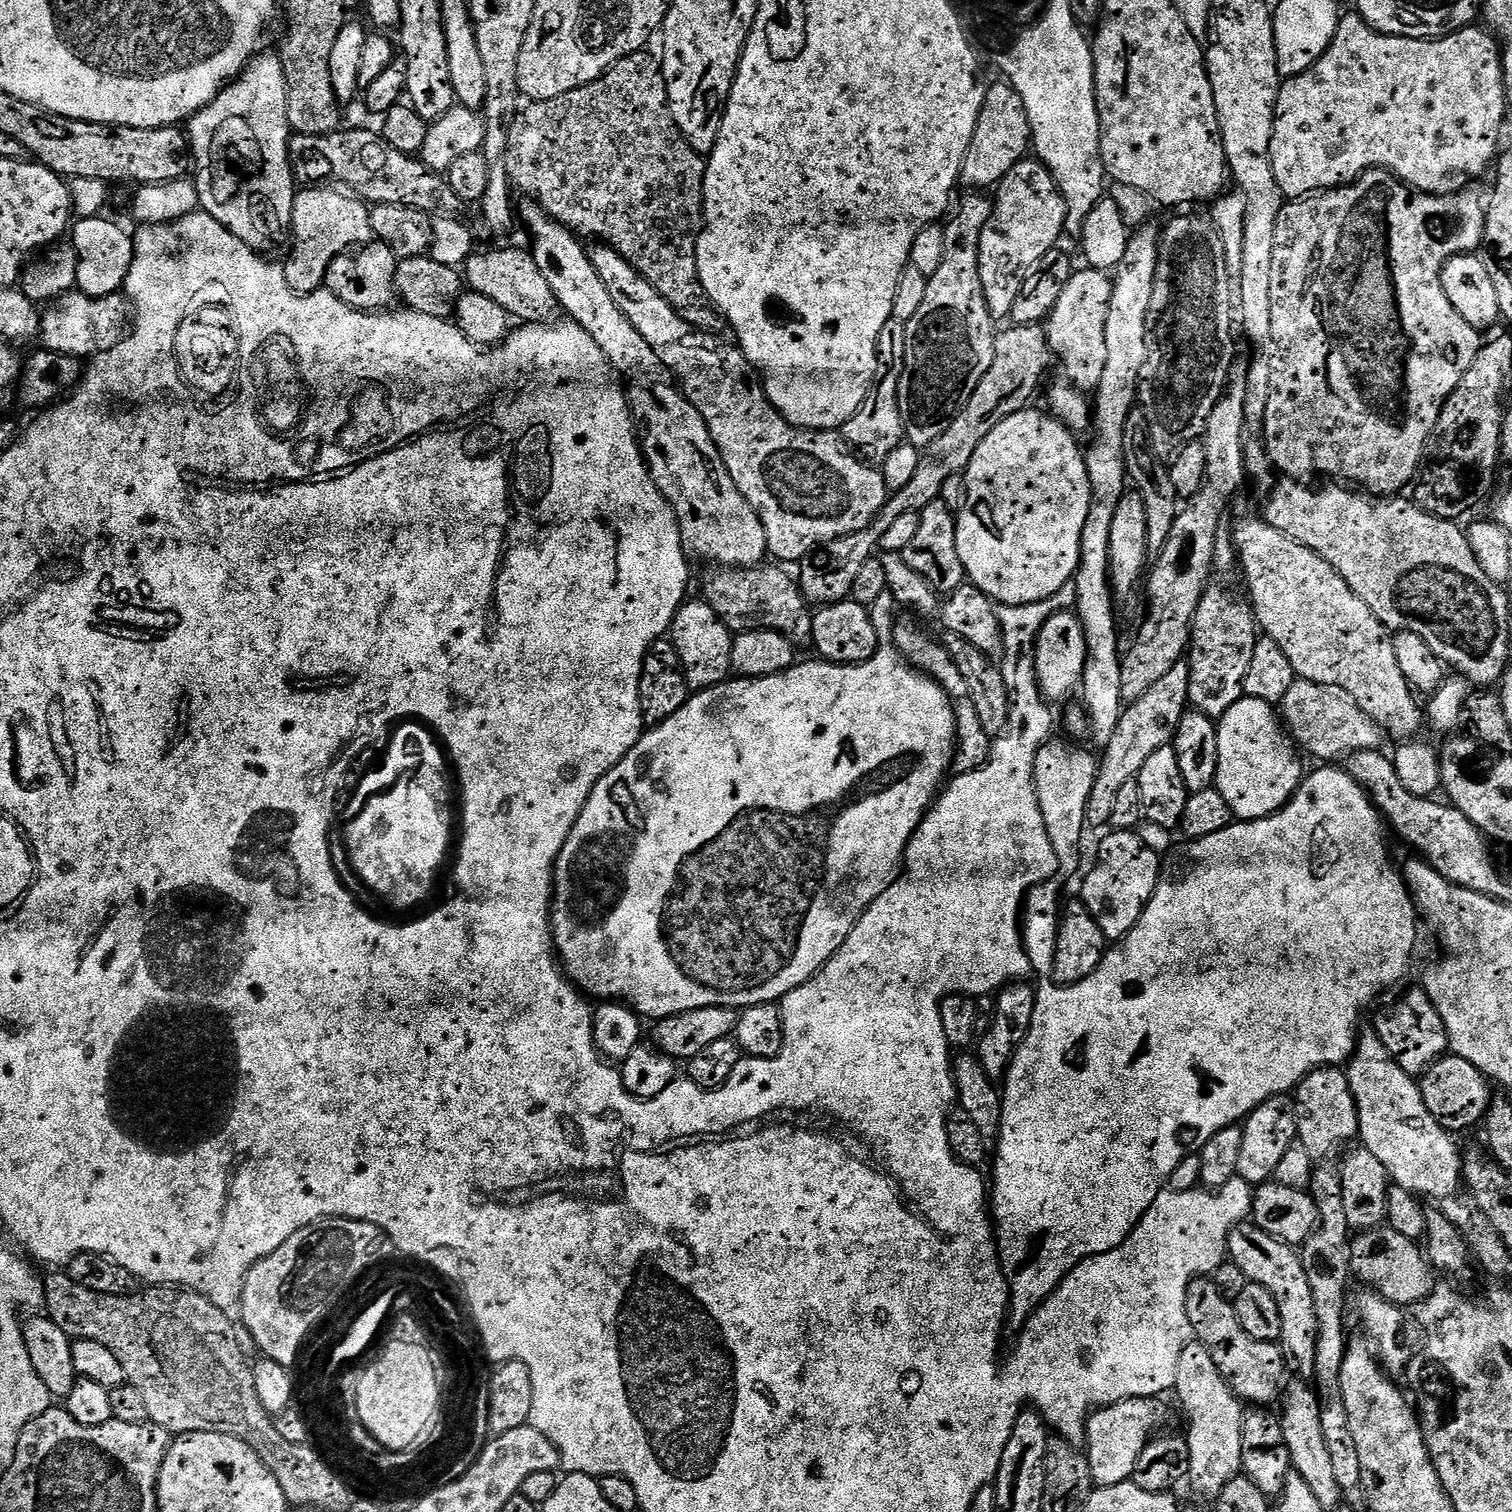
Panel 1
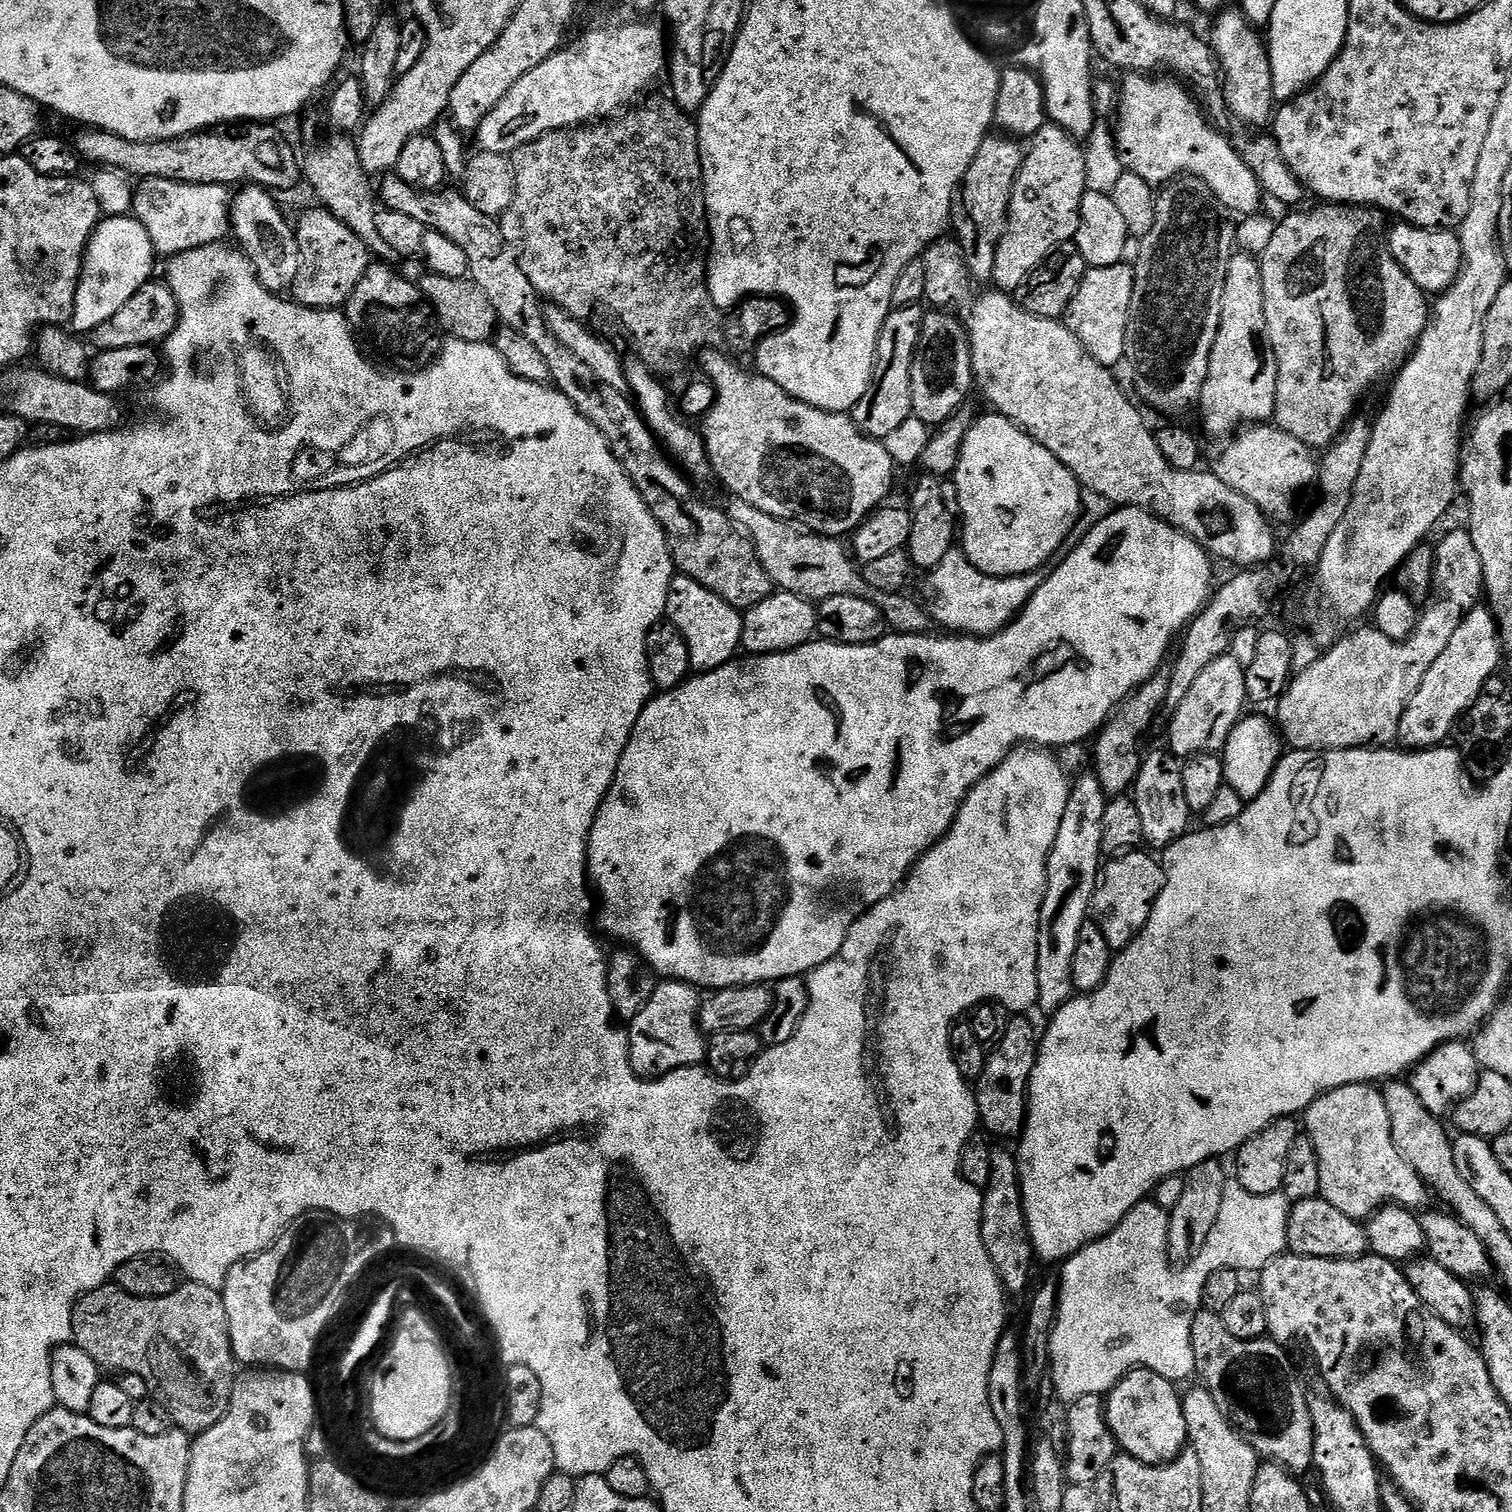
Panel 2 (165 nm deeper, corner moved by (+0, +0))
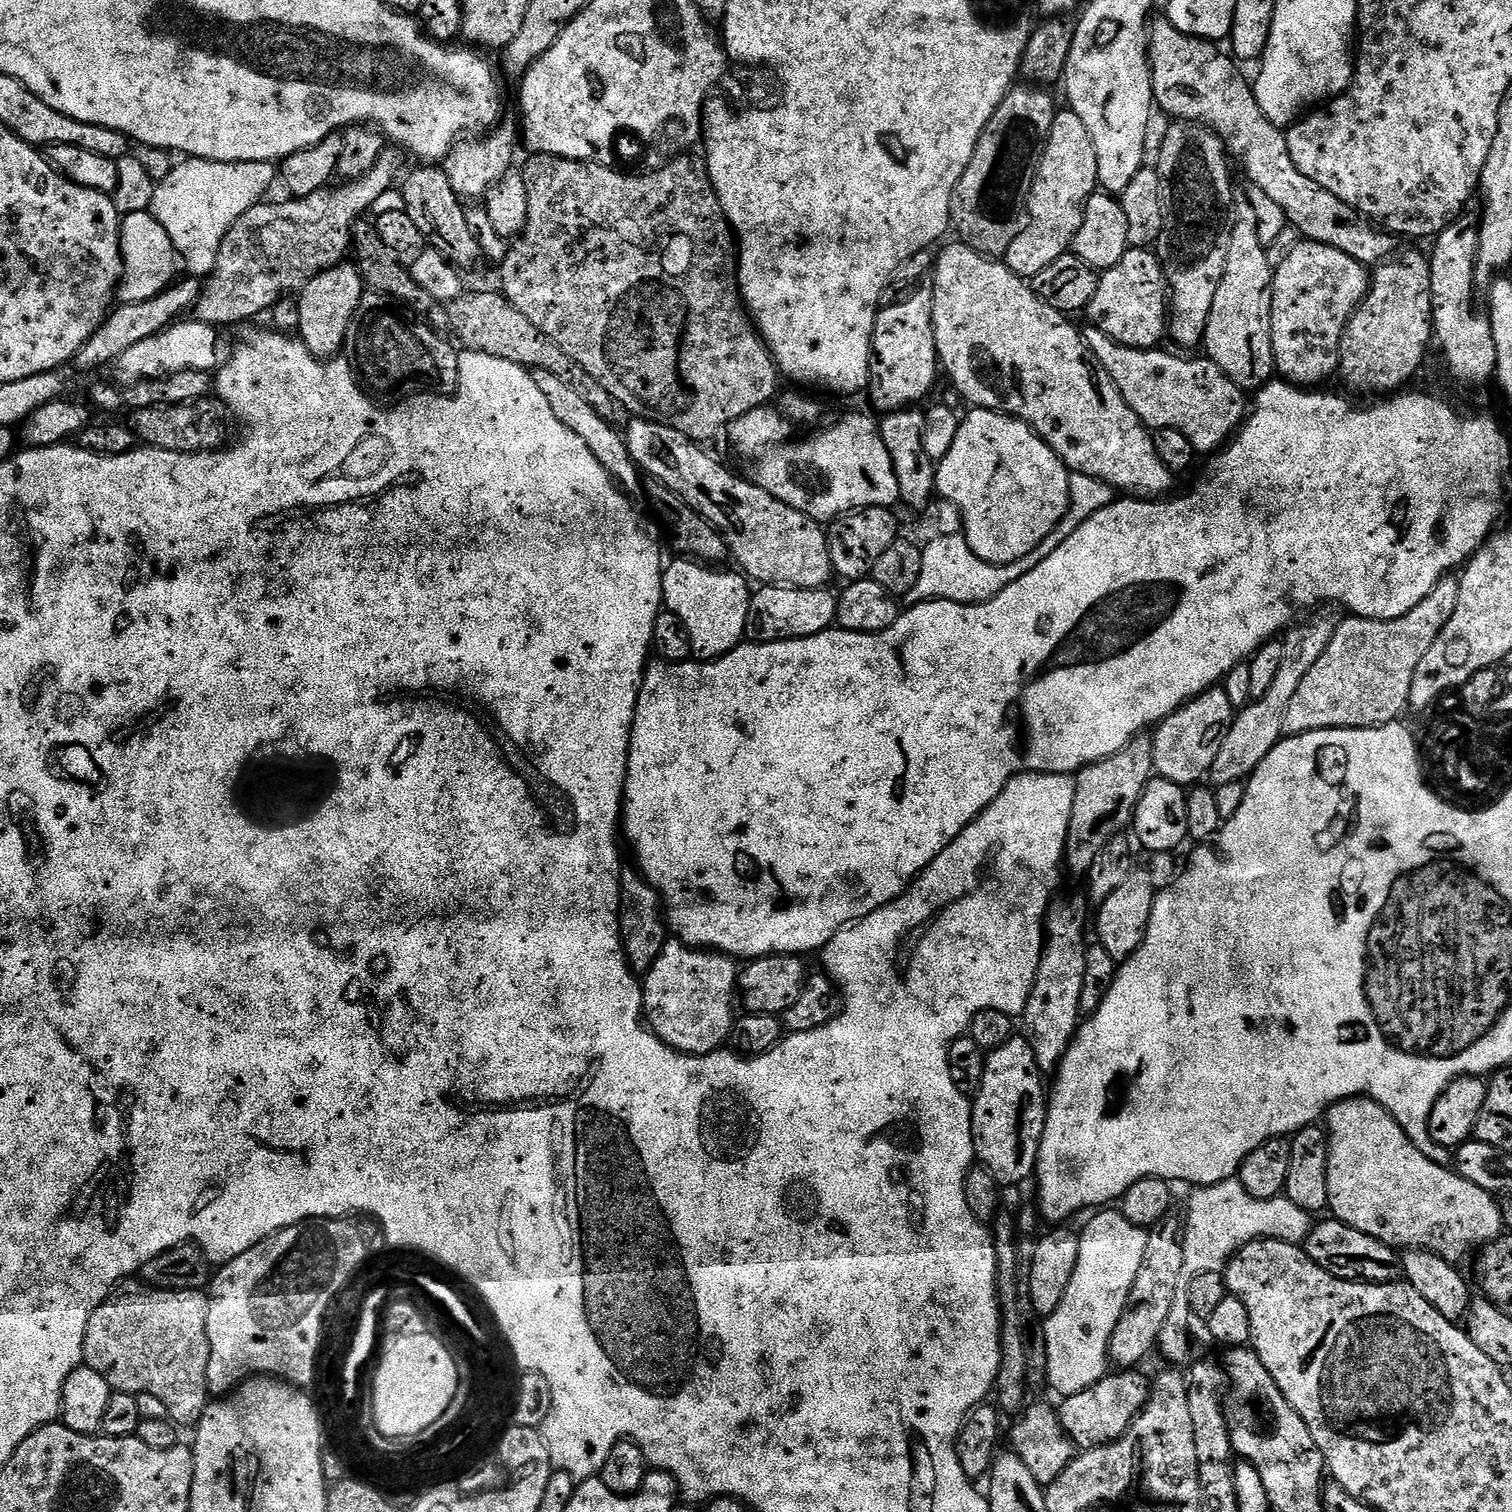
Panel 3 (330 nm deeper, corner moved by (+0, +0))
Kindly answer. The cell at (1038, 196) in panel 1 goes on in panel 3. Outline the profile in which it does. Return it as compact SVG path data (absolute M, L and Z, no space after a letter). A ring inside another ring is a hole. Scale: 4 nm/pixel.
M1071 110L1057 111L1040 169L1030 189L1024 229L1014 242L1010 242L1010 250L1002 257L1008 269L1019 276L1031 278L1042 274L1050 262L1065 255L1078 234L1078 226L1082 226L1084 207L1097 188L1098 158L1086 125Z

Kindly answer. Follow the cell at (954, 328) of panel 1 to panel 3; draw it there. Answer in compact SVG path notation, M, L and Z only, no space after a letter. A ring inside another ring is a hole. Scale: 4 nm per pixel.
M1040 86L1024 87L1028 88L1013 87L994 110L952 195L952 224L960 231L959 239L975 252L993 258L1003 257L1010 250L1010 242L1022 234L1030 189L1058 111L1048 93L1051 91Z

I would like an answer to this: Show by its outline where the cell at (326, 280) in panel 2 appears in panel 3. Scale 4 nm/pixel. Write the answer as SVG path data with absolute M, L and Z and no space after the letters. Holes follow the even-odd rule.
M345 262L310 278L306 286L298 293L300 305L300 327L298 339L304 343L306 350L320 360L335 357L343 349L344 339L350 330L354 310L364 296L366 285L360 276L360 269L355 263ZM337 351L337 352L336 352Z

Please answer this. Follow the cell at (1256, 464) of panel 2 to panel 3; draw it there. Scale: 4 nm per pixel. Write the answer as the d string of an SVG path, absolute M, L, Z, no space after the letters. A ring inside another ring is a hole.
M1091 326L1082 332L1088 349L1110 374L1114 386L1126 398L1130 410L1149 430L1169 428L1182 430L1196 447L1197 453L1215 453L1223 449L1239 429L1250 408L1245 389L1239 388L1213 360L1187 360L1172 352L1163 352L1163 347L1127 348L1110 339L1102 330Z

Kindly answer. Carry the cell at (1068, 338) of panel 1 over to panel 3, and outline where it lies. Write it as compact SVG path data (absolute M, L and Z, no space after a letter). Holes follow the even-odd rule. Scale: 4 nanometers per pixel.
M1129 247L1128 252L1122 258L1122 262L1118 262L1113 268L1103 269L1100 281L1098 282L1098 290L1094 290L1094 298L1090 298L1086 309L1087 323L1093 328L1102 330L1102 334L1106 334L1110 339L1118 341L1122 346L1127 348L1155 348L1161 343L1160 339L1165 339L1168 331L1168 322L1170 319L1170 293L1168 291L1168 280L1164 276L1164 268L1160 265L1160 260L1156 257L1155 251L1149 250L1147 247L1133 248Z

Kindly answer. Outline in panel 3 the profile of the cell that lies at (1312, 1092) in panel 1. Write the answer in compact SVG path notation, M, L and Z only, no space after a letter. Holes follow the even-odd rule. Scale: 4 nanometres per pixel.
M1351 1096L1349 1100L1339 1100L1339 1102L1328 1109L1326 1113L1327 1120L1328 1181L1326 1182L1326 1190L1328 1191L1328 1208L1331 1215L1335 1219L1342 1221L1346 1226L1354 1226L1354 1230L1362 1230L1362 1234L1370 1234L1370 1238L1378 1238L1378 1242L1389 1244L1397 1250L1425 1248L1427 1252L1438 1254L1443 1260L1449 1260L1454 1265L1459 1265L1461 1263L1460 1260L1466 1259L1472 1251L1475 1253L1481 1246L1499 1239L1505 1231L1504 1213L1501 1205L1496 1205L1498 1203L1497 1197L1491 1192L1482 1190L1482 1186L1478 1186L1474 1182L1467 1180L1465 1176L1460 1175L1459 1171L1453 1170L1451 1167L1438 1165L1435 1162L1430 1162L1430 1159L1427 1157L1427 1151L1417 1141L1412 1140L1406 1134L1404 1127L1376 1100L1372 1100L1368 1096Z

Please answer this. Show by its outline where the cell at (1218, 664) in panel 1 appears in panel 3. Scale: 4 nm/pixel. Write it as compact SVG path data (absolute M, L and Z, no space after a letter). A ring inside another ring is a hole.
M1217 686L1203 692L1201 696L1195 696L1174 714L1161 720L1151 733L1155 775L1175 784L1199 785L1203 781L1200 779L1203 776L1205 779L1211 773L1214 758L1218 758L1218 749L1221 748L1226 734L1230 734L1230 726L1237 711L1223 687Z

